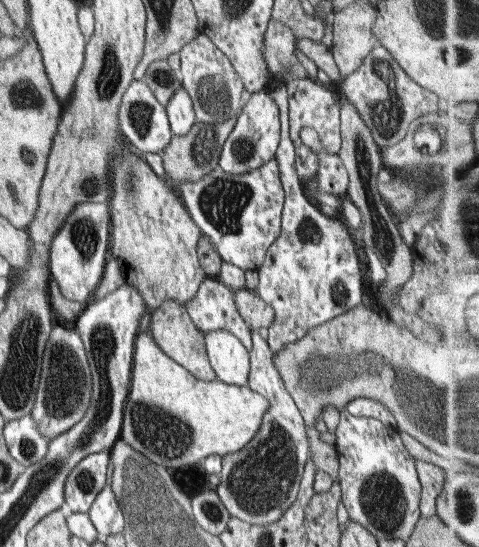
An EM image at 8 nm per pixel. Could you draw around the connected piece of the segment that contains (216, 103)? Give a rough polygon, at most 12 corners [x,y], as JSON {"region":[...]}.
{"region":[[206,33],[179,52],[196,119],[240,112],[241,77]]}

